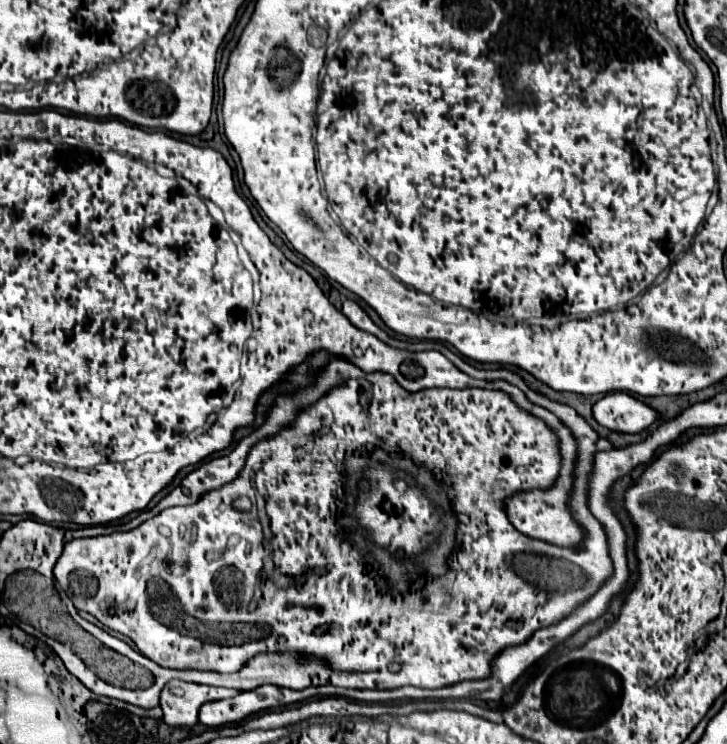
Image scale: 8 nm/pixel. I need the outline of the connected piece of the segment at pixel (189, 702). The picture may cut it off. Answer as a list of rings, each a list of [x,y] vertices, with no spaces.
[[[170,680],[160,692],[160,708],[168,726],[194,726],[202,704],[222,698],[232,698],[240,690],[214,688],[184,680]]]

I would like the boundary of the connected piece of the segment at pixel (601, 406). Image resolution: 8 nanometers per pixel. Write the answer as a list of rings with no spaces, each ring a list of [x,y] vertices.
[[[606,394],[592,406],[592,414],[600,426],[630,434],[648,428],[656,418],[660,418],[656,410],[630,394]]]

